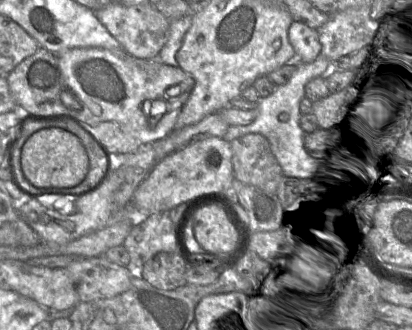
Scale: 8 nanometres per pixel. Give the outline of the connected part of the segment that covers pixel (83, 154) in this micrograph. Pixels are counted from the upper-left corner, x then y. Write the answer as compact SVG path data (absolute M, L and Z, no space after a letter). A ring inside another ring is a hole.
M44 128L32 134L21 151L21 169L30 186L48 189L47 195L81 195L84 187L77 187L85 178L89 168L86 147L68 129Z

